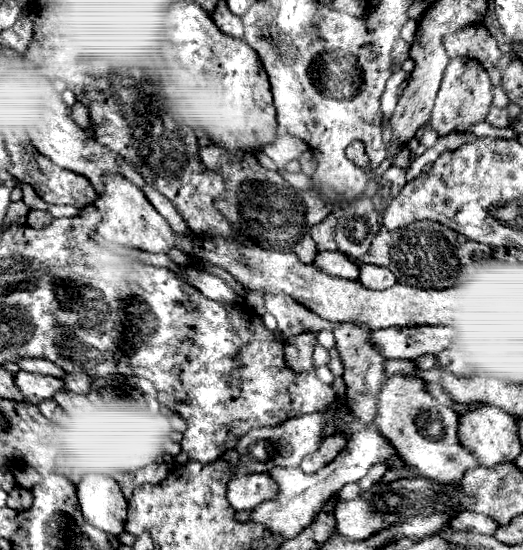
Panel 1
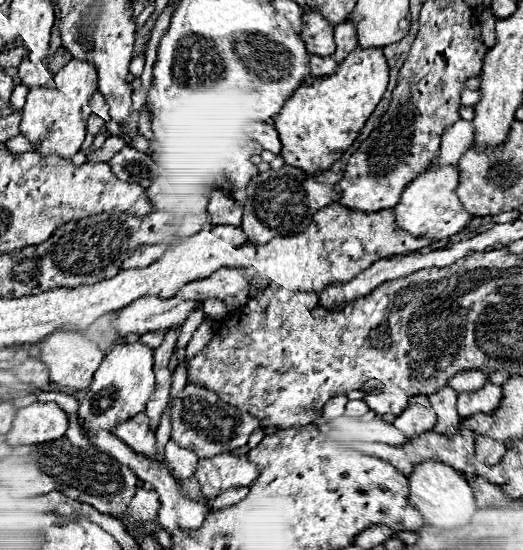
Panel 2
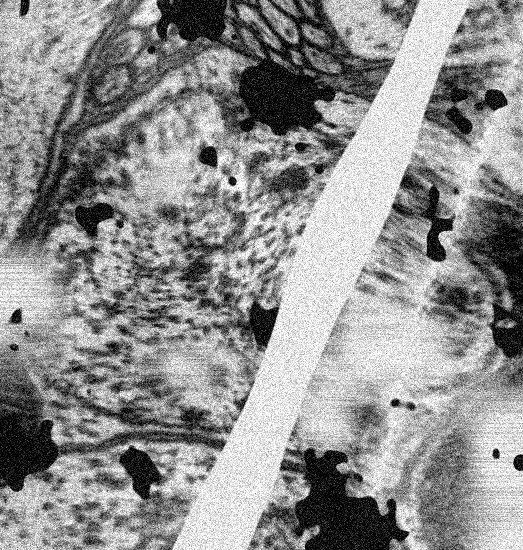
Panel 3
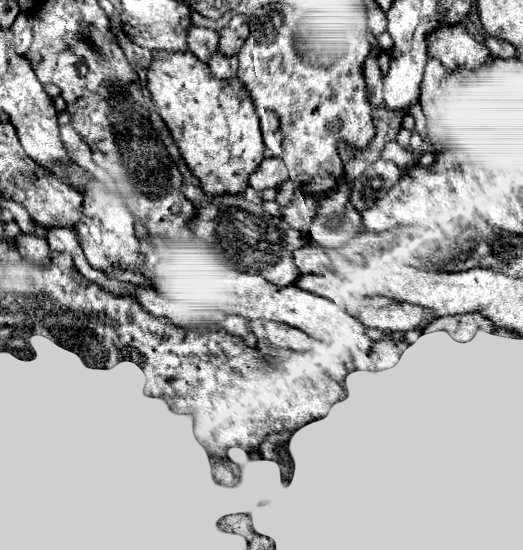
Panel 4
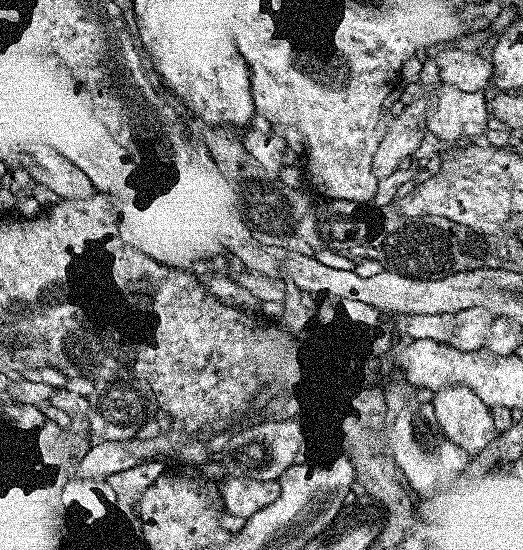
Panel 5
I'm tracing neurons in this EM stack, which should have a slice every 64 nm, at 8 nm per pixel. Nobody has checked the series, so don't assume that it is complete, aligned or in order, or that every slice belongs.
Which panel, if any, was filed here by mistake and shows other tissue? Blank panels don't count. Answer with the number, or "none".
3

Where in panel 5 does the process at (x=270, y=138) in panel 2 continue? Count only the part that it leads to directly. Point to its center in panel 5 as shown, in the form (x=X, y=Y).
(x=268, y=154)

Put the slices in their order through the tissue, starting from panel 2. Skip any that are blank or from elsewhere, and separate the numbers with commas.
2, 4, 1, 5

